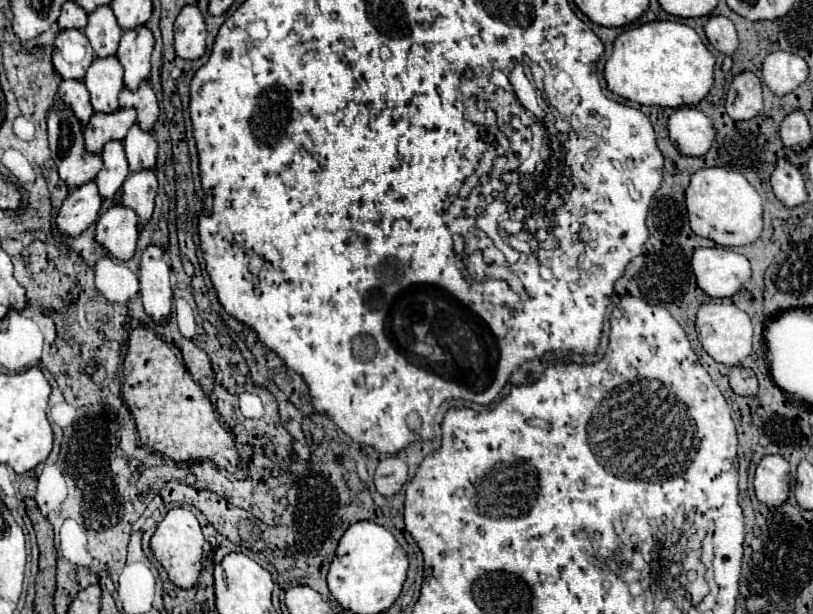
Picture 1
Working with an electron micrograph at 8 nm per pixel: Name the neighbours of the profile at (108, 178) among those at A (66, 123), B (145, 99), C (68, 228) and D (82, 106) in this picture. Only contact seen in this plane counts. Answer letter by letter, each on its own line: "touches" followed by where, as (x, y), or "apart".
A: touches (102, 165)
B: apart
C: touches (98, 189)
D: apart

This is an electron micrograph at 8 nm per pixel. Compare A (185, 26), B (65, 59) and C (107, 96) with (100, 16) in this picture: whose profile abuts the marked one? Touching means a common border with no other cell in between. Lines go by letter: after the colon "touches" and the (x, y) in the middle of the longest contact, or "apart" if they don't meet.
A: apart
B: touches (90, 43)
C: touches (105, 56)

